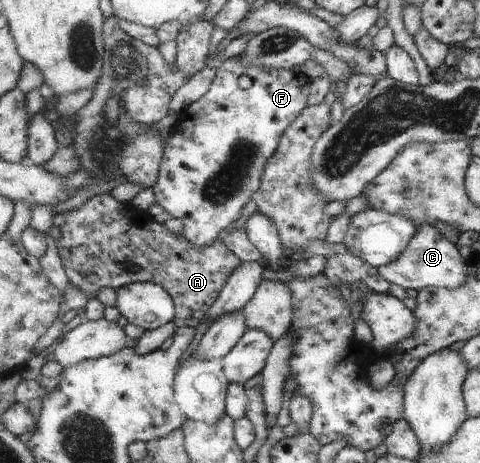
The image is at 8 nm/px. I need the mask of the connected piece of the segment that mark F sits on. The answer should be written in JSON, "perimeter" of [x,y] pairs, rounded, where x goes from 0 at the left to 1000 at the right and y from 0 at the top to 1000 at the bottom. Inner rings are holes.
{"perimeter":[[[496,119],[458,138],[435,194],[406,225],[433,229],[425,263],[388,255],[346,302],[331,387],[317,406],[338,449],[379,475],[379,505],[400,529],[440,529],[504,467],[508,445],[544,408],[546,378],[585,298],[642,233],[646,177],[638,158],[513,143]],[[508,160],[523,164],[519,190],[500,186]]]}

